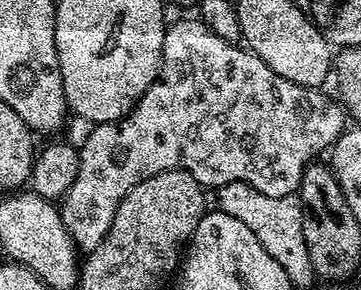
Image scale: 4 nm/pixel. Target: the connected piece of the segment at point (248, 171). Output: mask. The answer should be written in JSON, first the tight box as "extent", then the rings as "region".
{"extent":[58,18,345,254],"region":[[[198,18],[179,20],[176,24],[174,22],[168,23],[157,79],[149,86],[149,90],[145,90],[143,97],[135,103],[135,107],[126,116],[108,124],[97,124],[93,134],[89,134],[89,138],[85,138],[85,142],[79,148],[77,178],[73,178],[73,186],[63,195],[63,199],[58,205],[61,218],[65,222],[65,230],[69,230],[76,249],[80,253],[89,254],[93,250],[97,250],[97,246],[101,246],[109,226],[113,226],[113,214],[117,214],[117,206],[125,198],[125,194],[129,194],[129,190],[133,190],[133,186],[145,182],[145,178],[153,178],[153,174],[167,172],[170,168],[181,168],[184,172],[193,174],[193,178],[198,184],[204,185],[208,189],[212,188],[212,190],[224,188],[229,182],[245,182],[249,186],[253,186],[253,190],[261,190],[261,194],[269,194],[269,198],[296,195],[307,167],[316,158],[322,157],[319,155],[322,152],[324,155],[331,145],[337,142],[339,135],[345,131],[345,123],[343,124],[345,109],[342,103],[334,95],[331,95],[332,97],[326,96],[325,93],[326,91],[317,88],[297,86],[297,82],[289,82],[289,78],[281,78],[281,74],[277,74],[273,70],[269,70],[269,66],[265,66],[265,62],[257,53],[225,38],[217,38],[217,34],[213,34],[213,30],[209,30],[209,26],[205,26],[203,21]]]}

